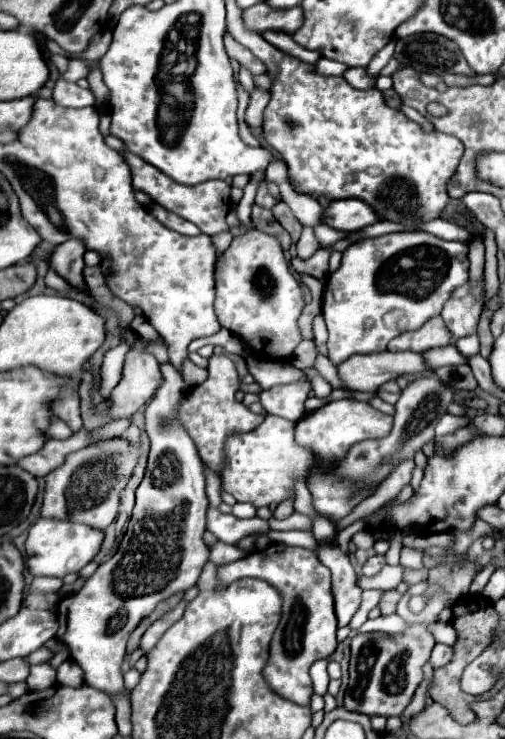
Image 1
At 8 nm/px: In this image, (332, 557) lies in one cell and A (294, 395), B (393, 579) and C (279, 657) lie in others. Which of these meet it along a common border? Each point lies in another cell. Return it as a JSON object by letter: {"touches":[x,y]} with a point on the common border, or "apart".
{"A":"apart","B":{"touches":[358,584]},"C":{"touches":[331,586]}}

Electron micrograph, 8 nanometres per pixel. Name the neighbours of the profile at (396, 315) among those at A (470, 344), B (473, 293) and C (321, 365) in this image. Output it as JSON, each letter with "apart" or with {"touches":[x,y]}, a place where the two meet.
{"A":"apart","B":{"touches":[450,296]},"C":{"touches":[331,361]}}

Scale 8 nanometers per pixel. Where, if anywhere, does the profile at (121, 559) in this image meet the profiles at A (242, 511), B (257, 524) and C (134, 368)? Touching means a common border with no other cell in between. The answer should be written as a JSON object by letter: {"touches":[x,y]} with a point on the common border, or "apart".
{"A":"apart","B":{"touches":[206,518]},"C":{"touches":[159,383]}}

